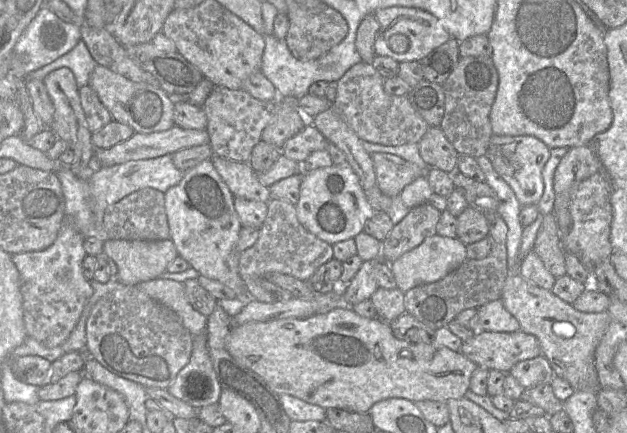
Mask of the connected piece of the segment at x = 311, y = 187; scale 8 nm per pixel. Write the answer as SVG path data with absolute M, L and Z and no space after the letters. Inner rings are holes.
M348 163L303 171L300 197L295 207L299 222L316 237L331 245L353 239L363 231L365 222L375 213L359 177Z

